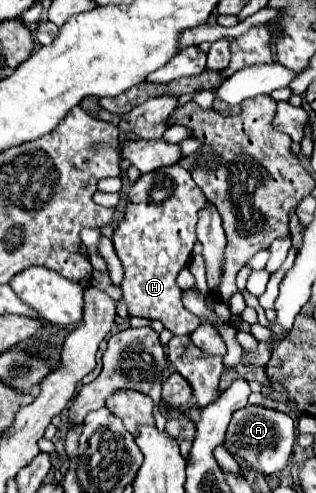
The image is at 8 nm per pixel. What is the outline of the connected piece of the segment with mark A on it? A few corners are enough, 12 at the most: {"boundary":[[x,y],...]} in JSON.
{"boundary":[[262,406],[234,412],[232,456],[262,474],[286,468],[296,422]]}

